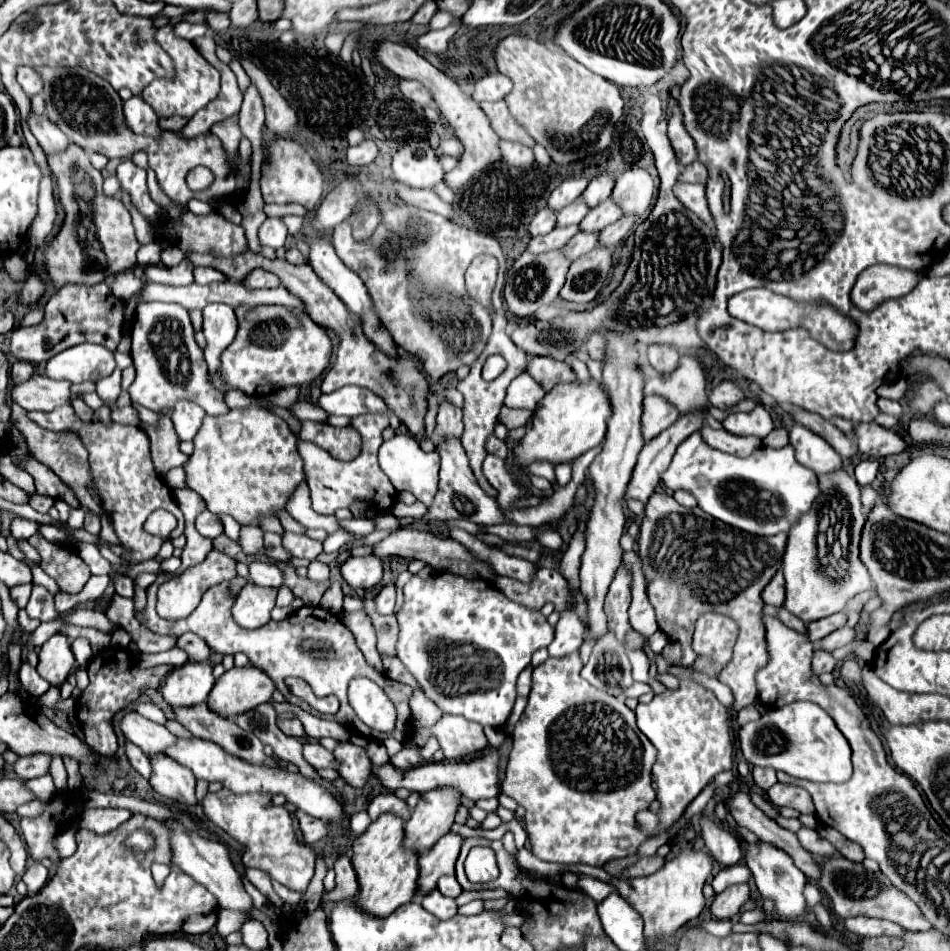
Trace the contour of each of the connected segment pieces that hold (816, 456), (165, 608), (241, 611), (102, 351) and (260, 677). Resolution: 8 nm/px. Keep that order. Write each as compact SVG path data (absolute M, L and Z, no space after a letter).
M794 424L790 430L790 444L796 450L798 462L816 474L832 474L844 466L840 454L822 438L818 438L818 434L806 430L804 426Z
M213 548L203 562L192 566L192 568L188 568L188 570L184 570L180 576L174 576L171 580L163 583L162 586L158 588L158 604L156 604L156 610L158 610L158 614L160 614L162 618L166 618L166 620L182 620L182 618L188 618L188 616L196 610L196 606L198 606L202 594L204 594L210 586L214 586L214 584L218 584L218 582L222 582L222 580L234 578L234 576L236 576L234 560L232 560L230 556Z
M248 582L240 590L238 600L232 608L234 620L242 628L250 628L250 630L264 626L270 620L270 612L276 604L276 594L278 594L278 588L262 588L262 586L256 586L254 582Z
M78 344L72 346L46 362L46 376L58 380L68 380L72 384L80 384L86 380L100 380L114 372L114 352L100 344Z
M254 666L224 672L208 694L208 708L224 718L236 718L270 700L274 682Z

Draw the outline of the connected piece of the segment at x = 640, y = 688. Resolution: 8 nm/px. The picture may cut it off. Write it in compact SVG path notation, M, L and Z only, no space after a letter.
M634 682L628 690L624 690L624 698L640 698L642 694L646 694L646 692L652 692L652 688L650 688L650 684L640 684L640 682Z

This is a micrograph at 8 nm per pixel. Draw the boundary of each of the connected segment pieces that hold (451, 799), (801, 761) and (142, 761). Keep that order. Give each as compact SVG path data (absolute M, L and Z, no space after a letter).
M438 788L420 796L404 828L404 848L422 854L450 832L460 794L454 788Z
M792 702L782 708L764 712L760 720L748 722L738 730L738 748L742 750L742 756L748 764L782 770L796 778L806 778L814 782L844 782L852 774L852 760L850 760L852 750L844 734L838 730L832 716L814 702Z
M126 744L126 756L128 756L128 760L130 760L130 764L144 776L144 778L150 778L150 774L152 774L152 766L150 766L150 758L138 748L138 746L134 746L134 744Z

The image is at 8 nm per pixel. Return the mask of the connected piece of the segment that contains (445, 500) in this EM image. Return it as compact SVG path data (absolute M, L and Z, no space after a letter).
M444 438L436 446L440 454L440 480L438 480L438 492L434 496L432 506L428 508L424 518L416 518L414 524L424 524L430 520L450 520L450 518L464 518L476 524L502 524L502 512L494 498L490 498L478 484L476 478L468 466L466 452L460 444L460 438Z

